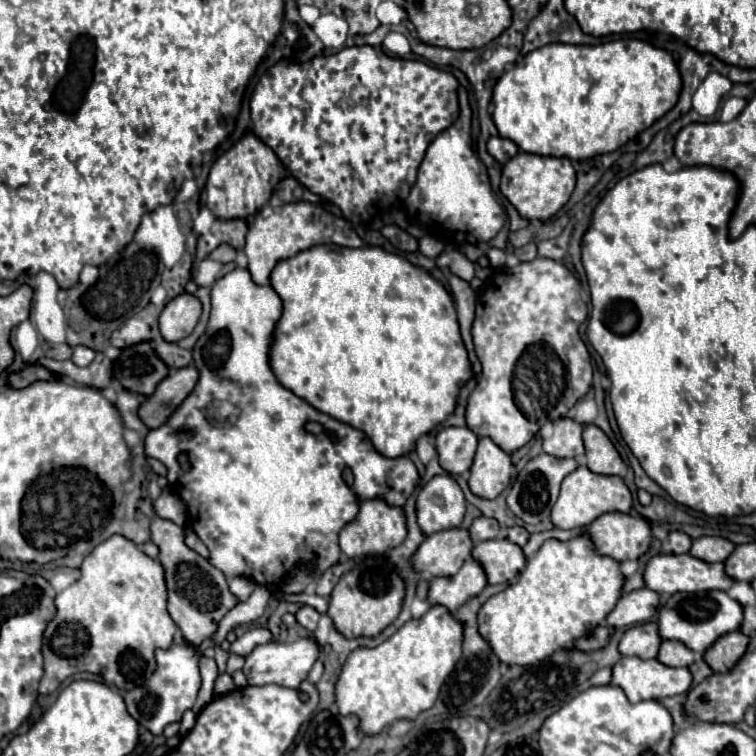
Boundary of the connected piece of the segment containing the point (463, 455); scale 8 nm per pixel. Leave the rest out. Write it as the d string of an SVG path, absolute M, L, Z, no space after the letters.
M449 426L437 434L435 440L439 464L449 474L463 474L471 468L477 450L477 436L469 428Z

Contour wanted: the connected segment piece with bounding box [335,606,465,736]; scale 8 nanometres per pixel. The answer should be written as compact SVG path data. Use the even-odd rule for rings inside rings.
M431 606L425 616L405 622L379 646L361 646L353 650L343 664L335 688L339 712L345 716L357 714L361 732L373 736L395 720L415 718L419 712L431 708L441 684L461 658L463 628L465 624L461 624L445 606Z

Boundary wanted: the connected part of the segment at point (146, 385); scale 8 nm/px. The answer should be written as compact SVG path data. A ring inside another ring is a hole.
M149 342L123 348L113 368L113 376L123 388L145 396L151 396L157 384L167 374L169 374L169 366L153 352Z

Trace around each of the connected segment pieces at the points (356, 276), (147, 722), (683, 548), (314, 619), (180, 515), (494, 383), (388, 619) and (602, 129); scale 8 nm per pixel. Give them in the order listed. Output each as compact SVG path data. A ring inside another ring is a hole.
M329 244L281 260L271 272L271 286L283 300L283 314L269 346L273 374L319 412L361 428L383 456L409 454L419 436L431 432L455 410L459 390L473 370L459 334L455 304L445 286L427 270L377 246L337 248Z
M171 644L171 648L161 650L157 648L155 660L157 660L157 672L141 688L133 688L133 692L123 692L125 704L129 714L147 730L153 734L163 734L163 728L171 722L179 722L183 712L193 708L197 692L201 688L201 676L199 676L199 656L201 652L189 644Z
M673 530L669 536L663 540L663 552L665 554L685 554L691 548L691 538L685 532Z
M301 606L295 612L295 618L297 618L297 624L301 628L305 628L307 632L315 632L317 622L319 622L319 612L315 608L311 608L311 606Z
M163 490L161 496L155 500L155 512L159 518L165 518L165 520L171 520L179 526L185 526L187 520L185 520L185 502L175 496L171 490Z
M535 258L515 266L503 266L485 280L477 298L477 316L473 322L475 354L483 366L481 380L467 402L467 426L477 436L493 438L505 452L515 452L525 446L543 424L563 418L567 410L591 388L591 356L579 336L579 324L587 318L587 306L579 294L581 286L575 274L551 258ZM515 384L525 384L517 390L531 390L529 396L515 392Z
M361 562L345 572L331 592L329 612L335 628L347 638L377 636L387 624L391 624L405 598L405 580L401 578L393 562Z
M619 38L597 46L547 44L529 52L501 76L493 90L493 120L499 134L513 140L523 152L585 160L613 152L647 130L675 106L679 92L681 74L677 72L673 56L645 40Z

